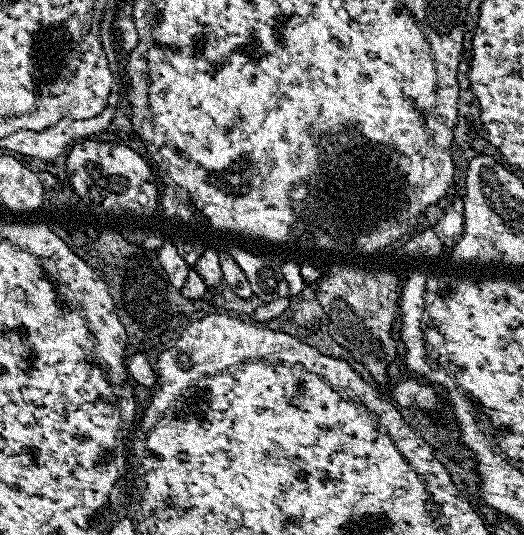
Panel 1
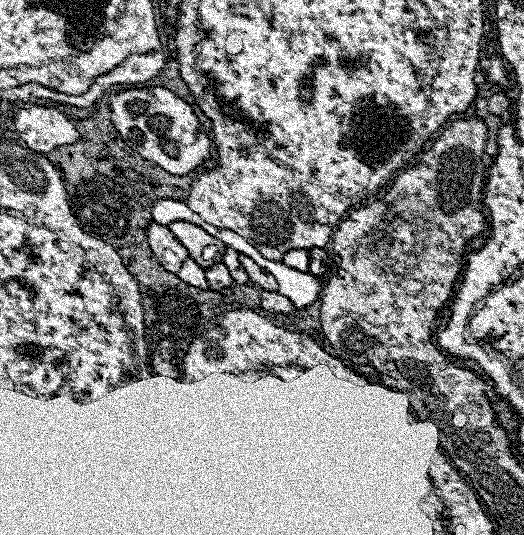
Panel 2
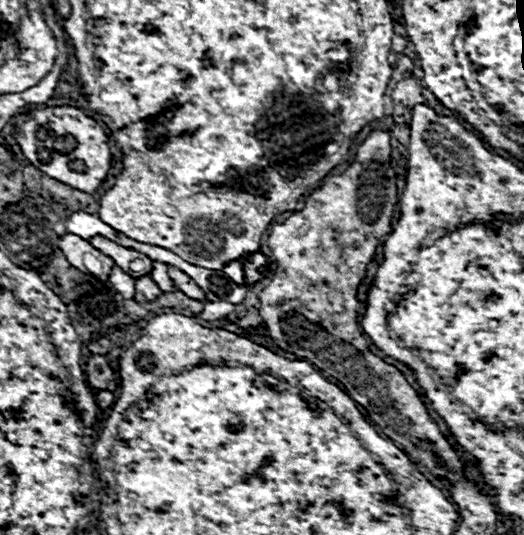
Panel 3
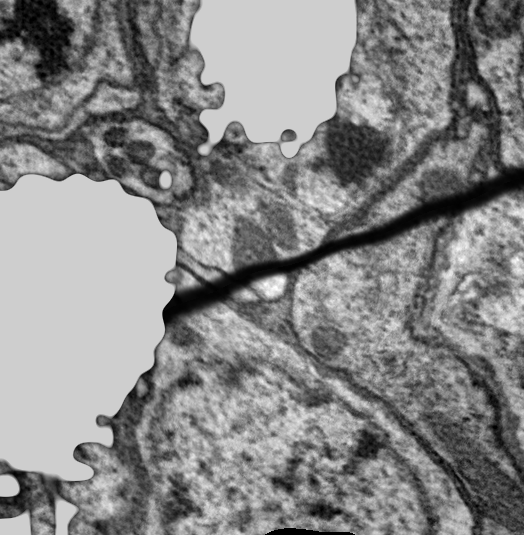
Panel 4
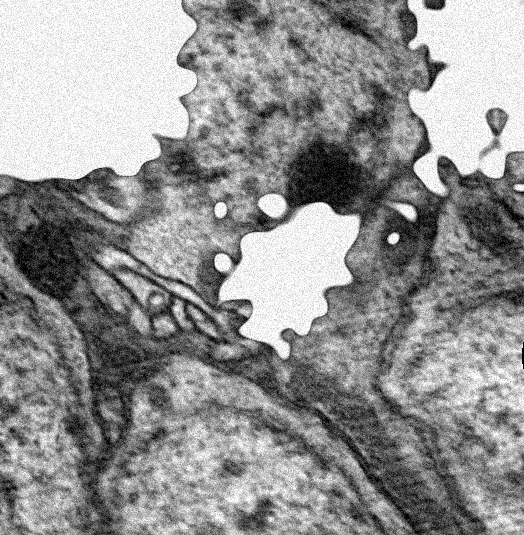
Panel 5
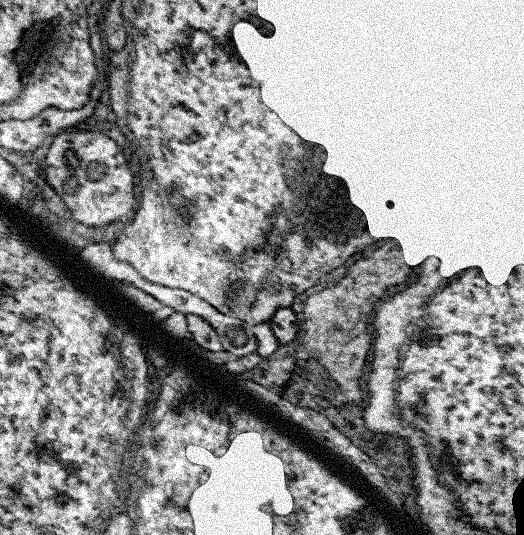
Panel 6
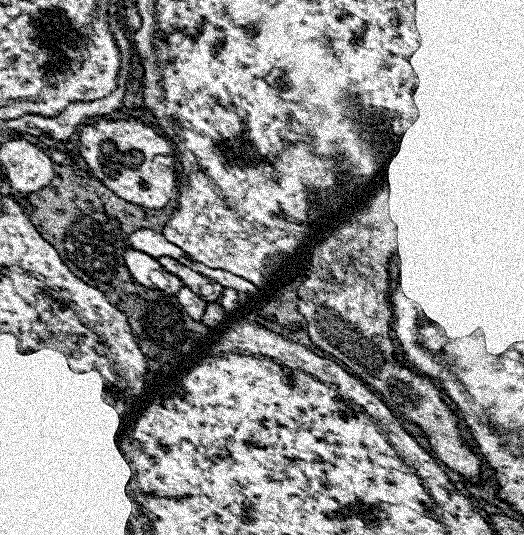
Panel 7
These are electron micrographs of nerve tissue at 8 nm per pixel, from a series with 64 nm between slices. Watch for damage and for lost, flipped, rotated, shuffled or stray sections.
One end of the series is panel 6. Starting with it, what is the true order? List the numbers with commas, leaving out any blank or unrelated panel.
6, 1, 7, 3, 5, 2, 4

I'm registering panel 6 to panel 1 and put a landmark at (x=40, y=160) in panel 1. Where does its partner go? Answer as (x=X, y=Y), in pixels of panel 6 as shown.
(x=24, y=154)

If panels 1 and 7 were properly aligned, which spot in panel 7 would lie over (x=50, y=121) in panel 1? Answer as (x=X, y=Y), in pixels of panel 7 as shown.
(x=56, y=101)

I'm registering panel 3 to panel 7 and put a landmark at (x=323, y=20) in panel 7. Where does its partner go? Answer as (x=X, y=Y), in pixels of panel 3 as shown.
(x=261, y=14)

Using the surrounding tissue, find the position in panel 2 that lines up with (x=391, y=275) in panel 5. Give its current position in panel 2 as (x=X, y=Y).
(x=443, y=225)

